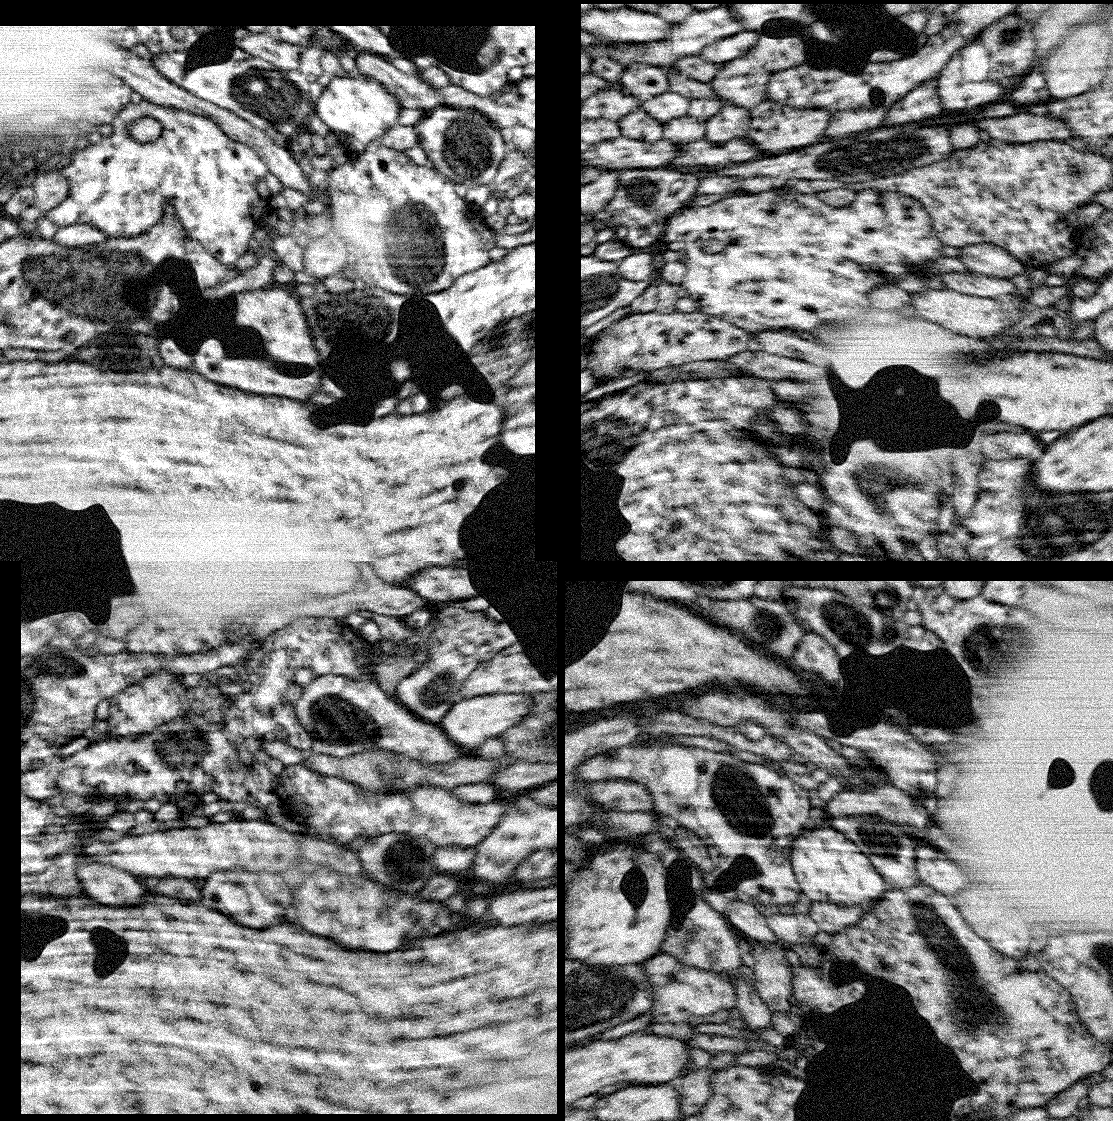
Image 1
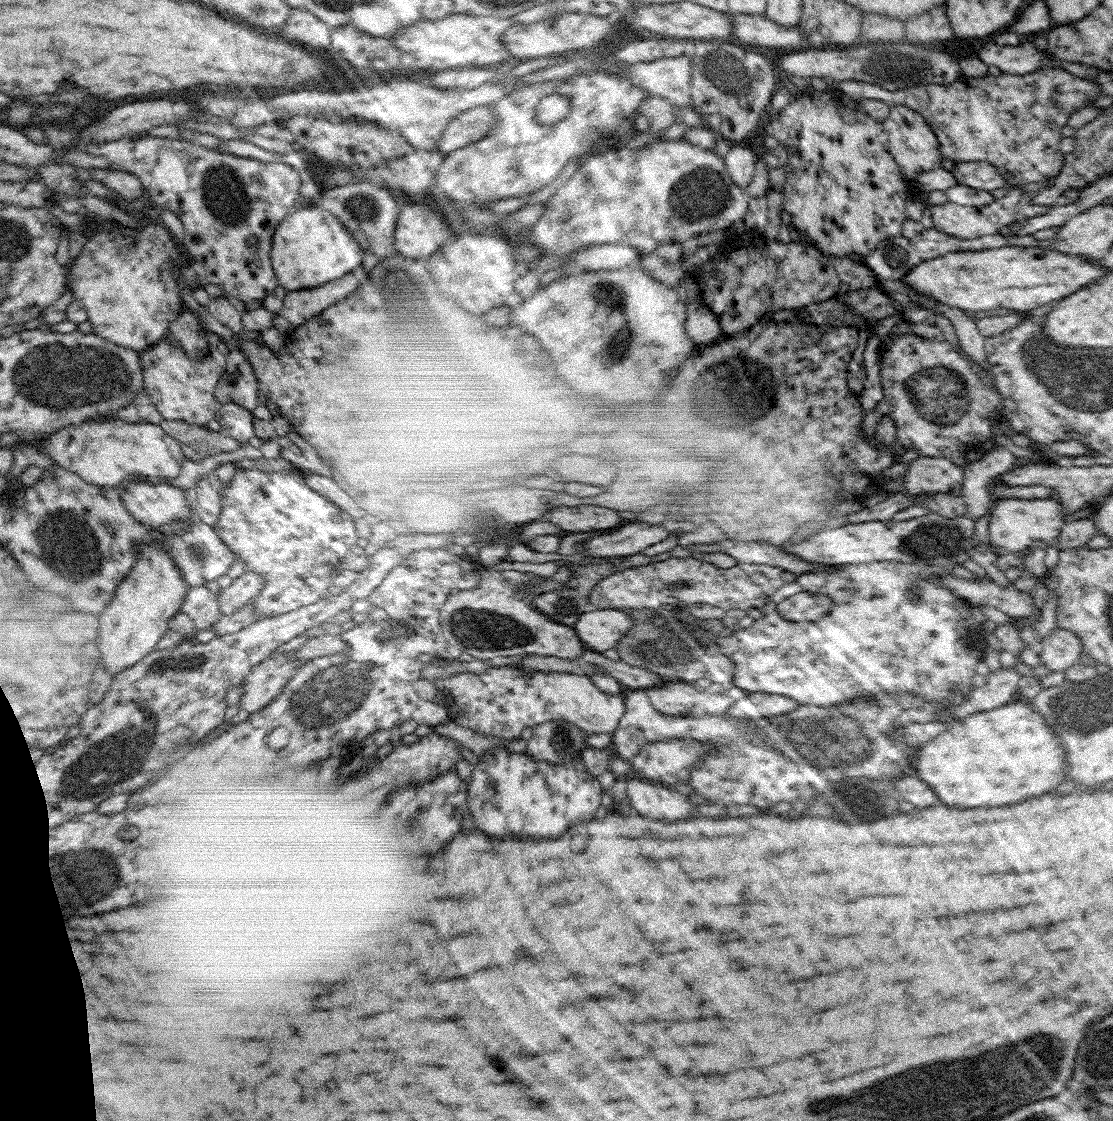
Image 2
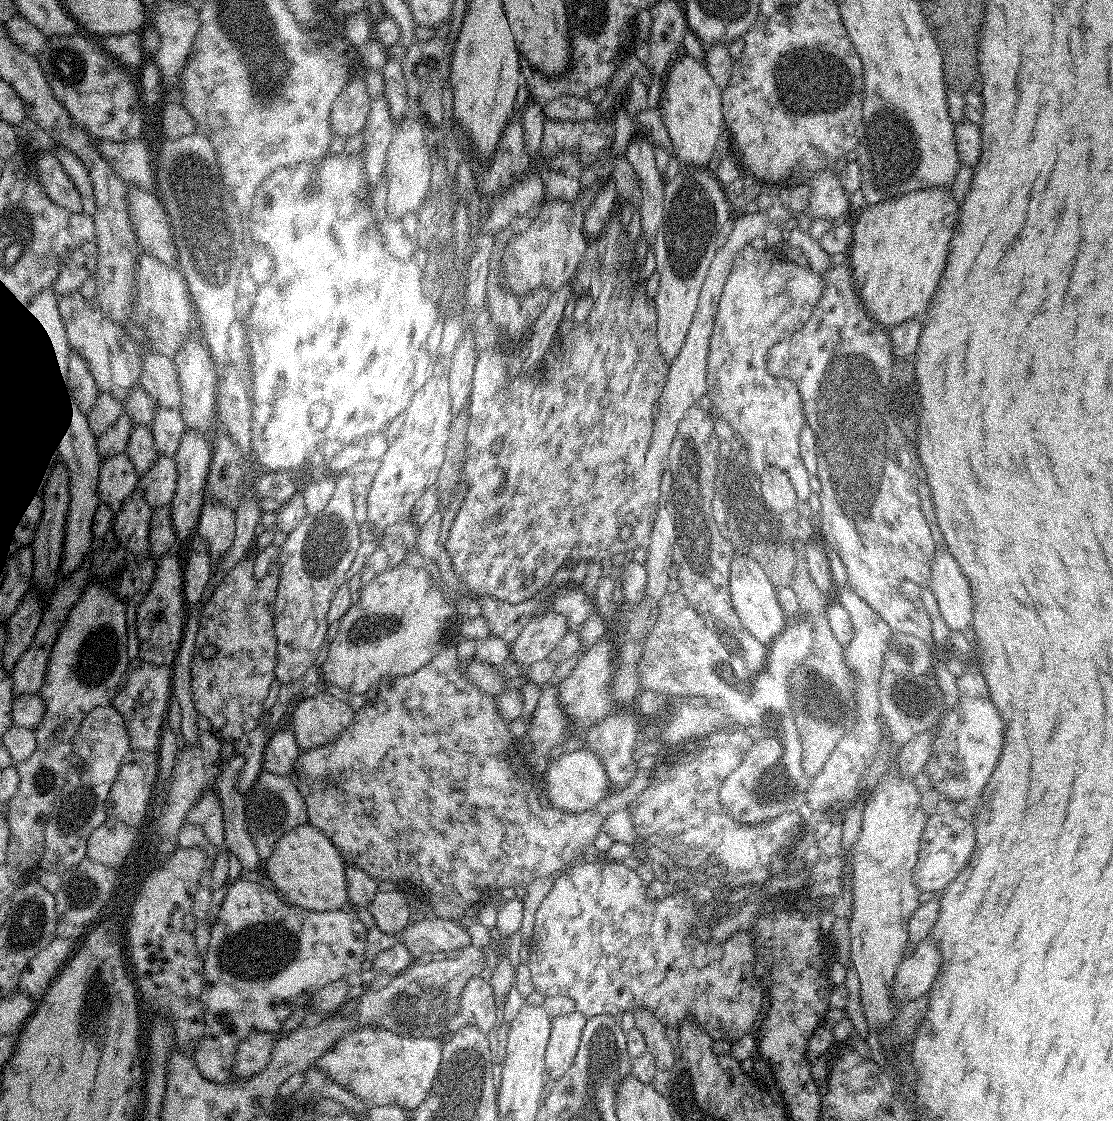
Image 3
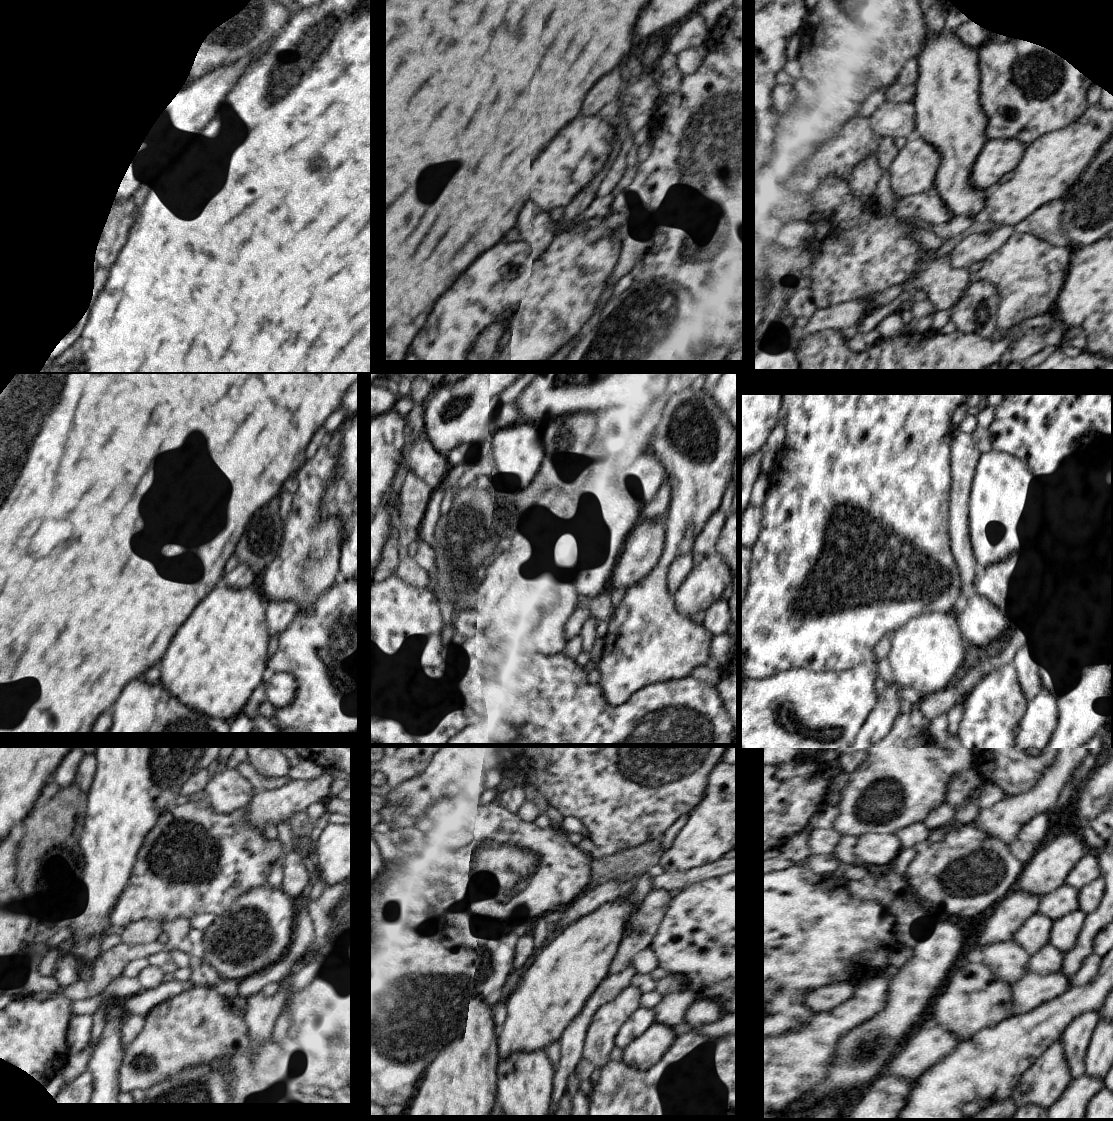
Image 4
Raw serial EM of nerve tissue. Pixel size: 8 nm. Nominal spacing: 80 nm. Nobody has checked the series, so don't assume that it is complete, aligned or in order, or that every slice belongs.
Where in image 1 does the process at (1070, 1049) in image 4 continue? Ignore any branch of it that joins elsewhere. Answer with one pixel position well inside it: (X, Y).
(725, 50)

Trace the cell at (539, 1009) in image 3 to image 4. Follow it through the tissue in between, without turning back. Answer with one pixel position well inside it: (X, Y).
(1052, 164)

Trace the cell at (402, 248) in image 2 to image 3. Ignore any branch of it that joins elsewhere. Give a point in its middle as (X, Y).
(280, 754)

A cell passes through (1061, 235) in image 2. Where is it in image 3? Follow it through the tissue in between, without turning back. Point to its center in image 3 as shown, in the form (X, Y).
(433, 1)

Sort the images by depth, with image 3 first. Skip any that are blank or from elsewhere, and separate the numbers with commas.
3, 1, 2, 4

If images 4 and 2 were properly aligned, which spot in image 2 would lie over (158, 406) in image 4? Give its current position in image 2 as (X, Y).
(860, 985)

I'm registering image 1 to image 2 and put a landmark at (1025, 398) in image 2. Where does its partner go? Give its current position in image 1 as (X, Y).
(983, 532)

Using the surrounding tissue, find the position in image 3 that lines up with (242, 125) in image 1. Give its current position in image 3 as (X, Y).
(713, 273)

